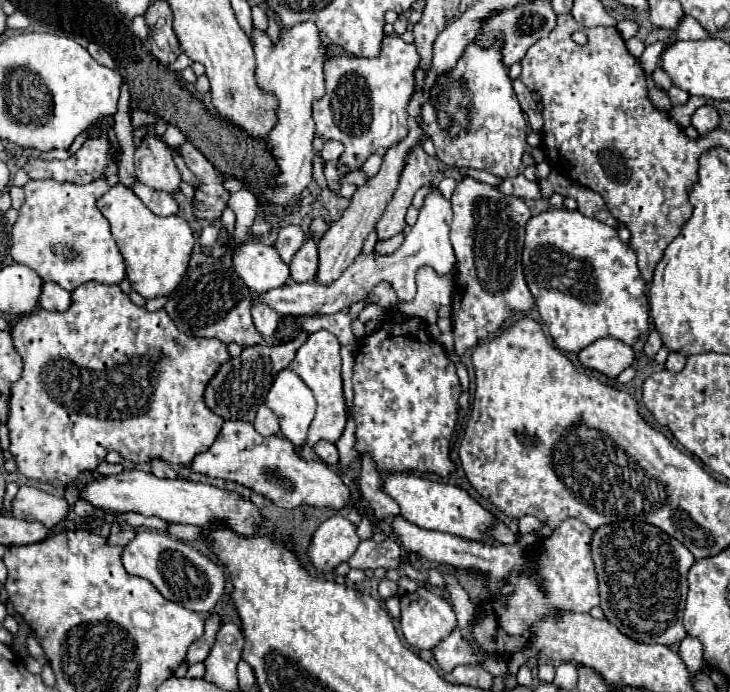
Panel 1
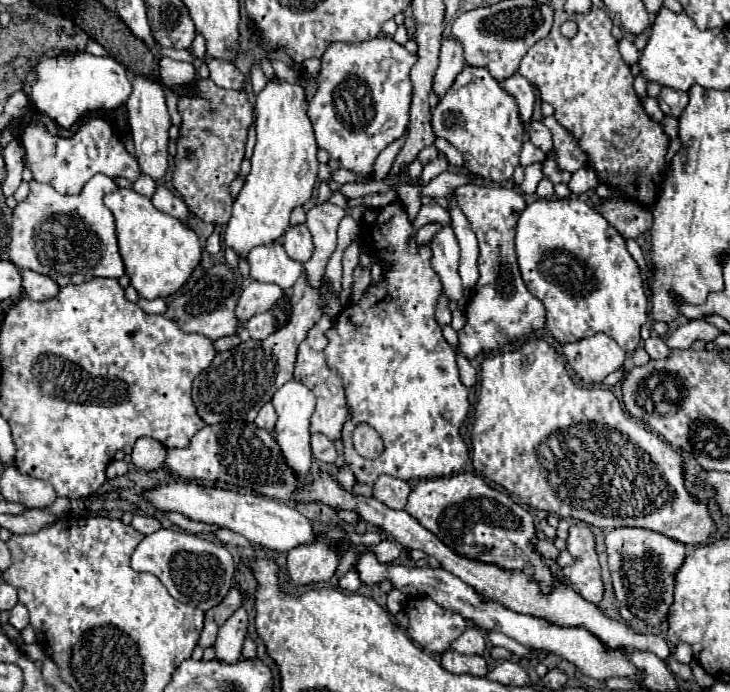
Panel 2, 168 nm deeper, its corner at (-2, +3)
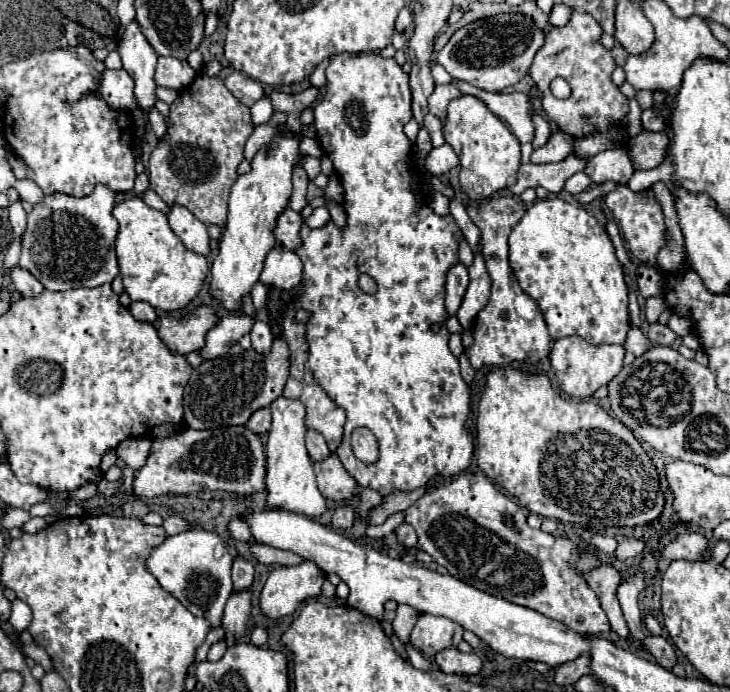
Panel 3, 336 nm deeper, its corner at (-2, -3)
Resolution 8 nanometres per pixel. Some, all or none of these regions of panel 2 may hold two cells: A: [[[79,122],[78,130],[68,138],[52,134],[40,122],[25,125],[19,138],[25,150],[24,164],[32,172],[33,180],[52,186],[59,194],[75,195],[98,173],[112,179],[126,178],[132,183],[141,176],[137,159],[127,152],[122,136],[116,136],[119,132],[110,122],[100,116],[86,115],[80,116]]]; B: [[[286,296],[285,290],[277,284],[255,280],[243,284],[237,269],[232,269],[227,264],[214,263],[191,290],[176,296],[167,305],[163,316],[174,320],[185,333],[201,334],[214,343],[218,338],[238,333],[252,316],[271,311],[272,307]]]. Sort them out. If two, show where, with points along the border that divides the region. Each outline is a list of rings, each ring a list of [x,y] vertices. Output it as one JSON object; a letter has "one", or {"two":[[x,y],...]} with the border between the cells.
{"A":"one","B":{"two":[[242,283],[234,309],[237,322],[241,326]]}}

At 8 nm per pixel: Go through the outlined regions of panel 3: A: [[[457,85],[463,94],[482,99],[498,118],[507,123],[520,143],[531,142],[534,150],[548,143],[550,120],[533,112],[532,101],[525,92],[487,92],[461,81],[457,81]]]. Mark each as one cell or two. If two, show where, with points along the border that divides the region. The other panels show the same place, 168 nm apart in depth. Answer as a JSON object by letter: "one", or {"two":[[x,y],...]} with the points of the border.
{"A":{"two":[[533,112],[531,122],[534,133],[531,141]]}}

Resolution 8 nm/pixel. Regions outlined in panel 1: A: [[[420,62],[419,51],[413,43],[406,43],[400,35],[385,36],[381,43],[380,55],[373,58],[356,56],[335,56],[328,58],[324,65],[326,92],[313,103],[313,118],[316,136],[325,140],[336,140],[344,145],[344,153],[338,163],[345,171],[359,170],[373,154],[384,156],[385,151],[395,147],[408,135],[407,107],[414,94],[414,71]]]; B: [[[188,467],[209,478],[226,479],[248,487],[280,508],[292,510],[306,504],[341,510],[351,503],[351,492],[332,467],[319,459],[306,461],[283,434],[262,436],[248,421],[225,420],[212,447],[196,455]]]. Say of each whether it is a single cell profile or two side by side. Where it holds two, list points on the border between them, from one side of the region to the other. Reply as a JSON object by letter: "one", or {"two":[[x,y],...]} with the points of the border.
{"A":"one","B":"one"}

